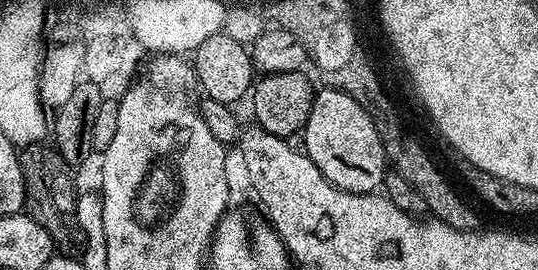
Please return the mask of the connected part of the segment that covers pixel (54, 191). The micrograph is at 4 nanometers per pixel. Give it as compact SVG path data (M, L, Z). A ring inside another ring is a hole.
M33 144L19 151L24 177L24 205L26 213L50 234L56 244L68 242L77 233L76 201L78 189L72 183L73 167L59 150L48 144ZM49 146L49 147L48 147Z

